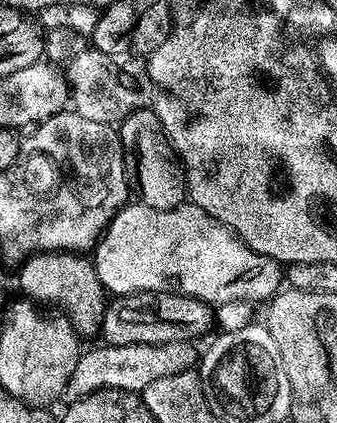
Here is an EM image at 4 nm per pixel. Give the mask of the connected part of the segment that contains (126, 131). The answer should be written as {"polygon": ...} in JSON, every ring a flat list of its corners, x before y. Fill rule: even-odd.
{"polygon":[[144,108,134,110,128,118,124,118,117,126,119,138,123,141,123,156,127,159,128,167,133,168,133,182,139,185,142,205,154,210,172,210,184,205,188,197,187,175,171,148,159,117,154,109]]}

